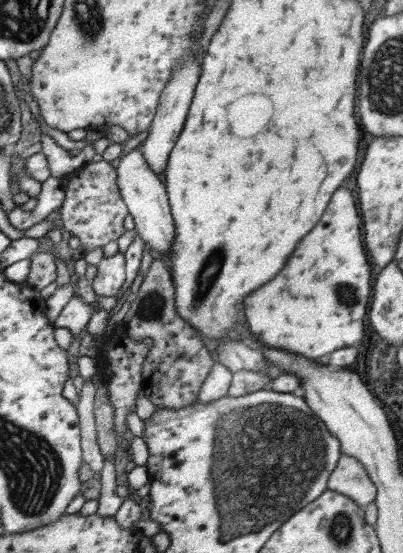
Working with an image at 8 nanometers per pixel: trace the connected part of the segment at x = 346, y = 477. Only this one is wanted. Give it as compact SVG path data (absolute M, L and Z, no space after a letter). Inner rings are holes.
M339 454L335 467L326 479L326 489L352 499L363 509L376 496L376 487L366 474L366 469L345 454Z

